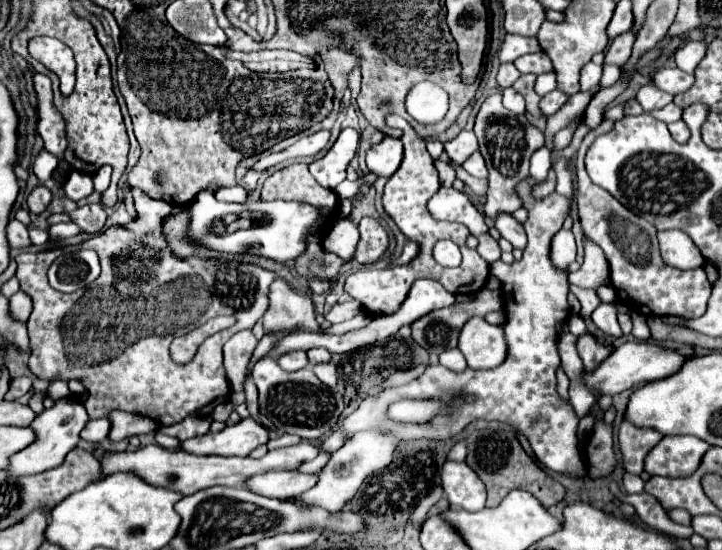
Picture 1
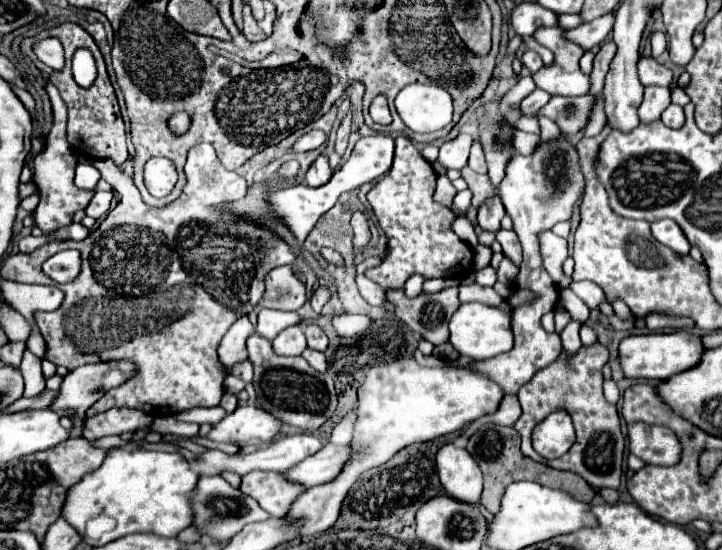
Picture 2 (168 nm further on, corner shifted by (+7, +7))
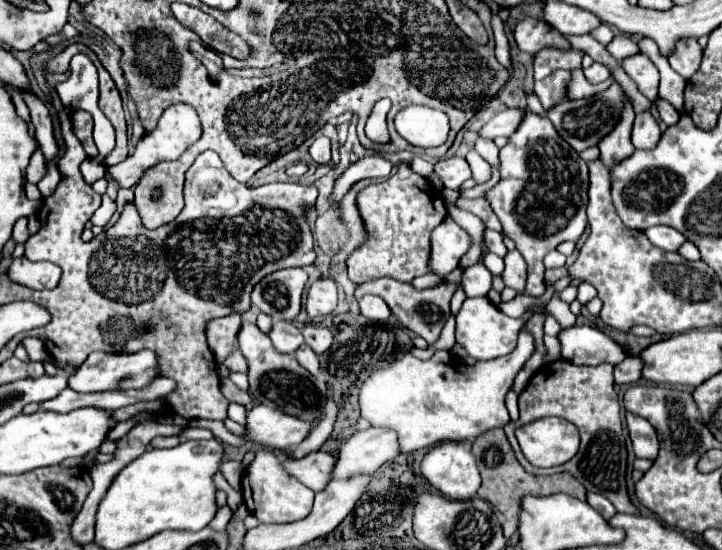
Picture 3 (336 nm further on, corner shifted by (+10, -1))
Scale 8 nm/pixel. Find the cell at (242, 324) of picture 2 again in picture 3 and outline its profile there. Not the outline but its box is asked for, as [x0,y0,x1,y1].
[208,314,242,364]

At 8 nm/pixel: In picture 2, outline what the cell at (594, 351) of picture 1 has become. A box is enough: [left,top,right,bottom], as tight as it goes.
[513,344,625,490]

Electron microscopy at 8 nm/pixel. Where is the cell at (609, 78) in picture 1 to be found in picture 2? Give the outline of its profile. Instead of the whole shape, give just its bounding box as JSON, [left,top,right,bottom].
[584,96,607,137]

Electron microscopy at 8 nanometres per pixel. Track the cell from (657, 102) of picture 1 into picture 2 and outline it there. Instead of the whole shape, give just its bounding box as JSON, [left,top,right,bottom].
[639,86,671,124]

